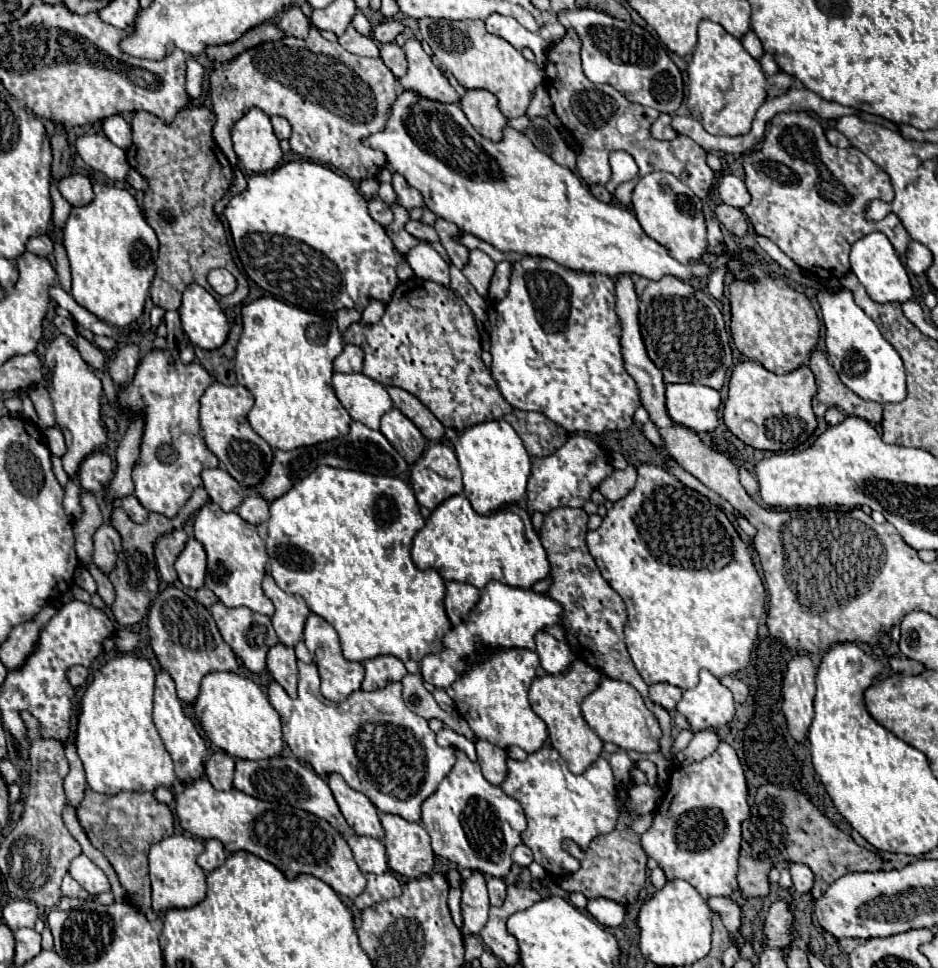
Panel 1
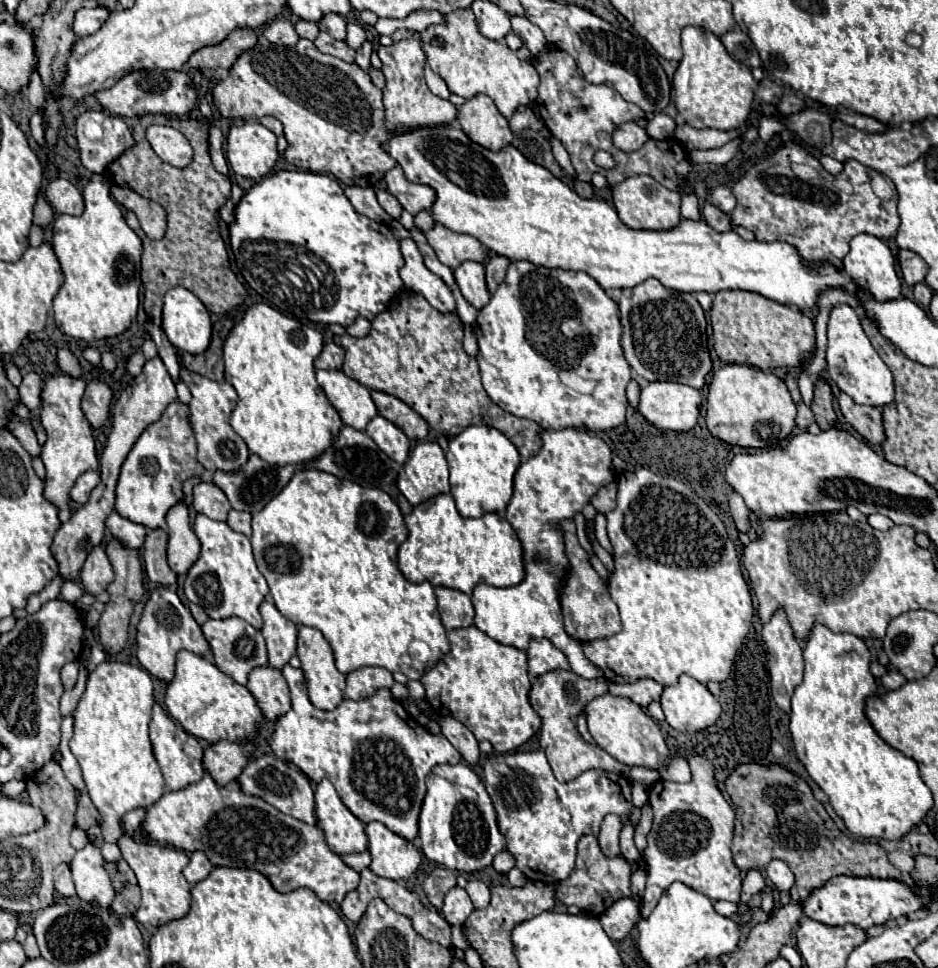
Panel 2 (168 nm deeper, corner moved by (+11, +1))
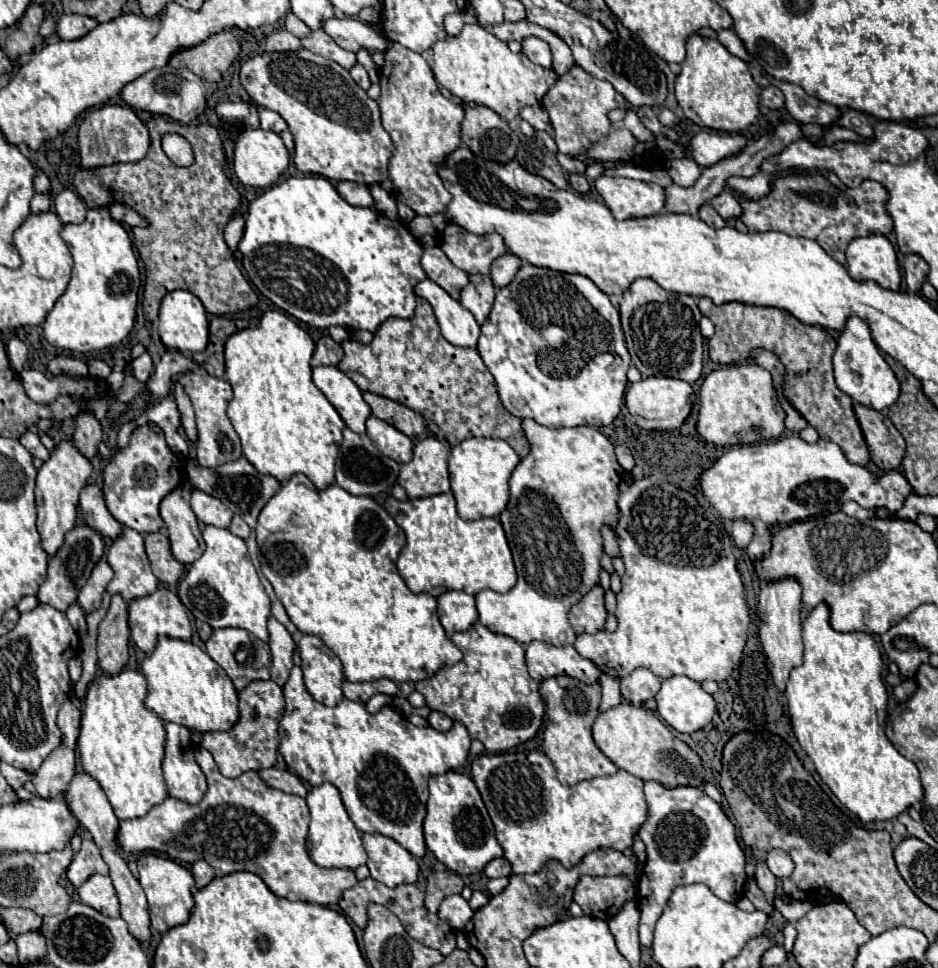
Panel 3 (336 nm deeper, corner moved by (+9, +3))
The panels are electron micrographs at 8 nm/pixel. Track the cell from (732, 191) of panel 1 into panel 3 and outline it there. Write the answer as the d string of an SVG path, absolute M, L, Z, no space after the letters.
M723 191L715 199L711 199L711 205L723 219L735 219L741 215L741 205L729 191Z

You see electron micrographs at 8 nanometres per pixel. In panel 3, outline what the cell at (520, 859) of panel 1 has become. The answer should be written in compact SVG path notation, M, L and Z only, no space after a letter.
M499 857L499 859L493 859L491 863L487 863L485 867L485 875L487 877L509 877L511 875L511 863L507 863L507 859Z

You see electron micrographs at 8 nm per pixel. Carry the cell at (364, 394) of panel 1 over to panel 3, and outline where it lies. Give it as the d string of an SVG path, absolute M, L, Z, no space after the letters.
M313 367L313 381L333 403L345 425L355 433L365 433L371 407L367 407L361 389L339 367Z

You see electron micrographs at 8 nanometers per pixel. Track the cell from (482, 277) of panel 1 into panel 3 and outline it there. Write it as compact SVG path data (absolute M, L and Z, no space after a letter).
M469 275L467 287L461 291L461 305L473 313L479 325L487 321L487 315L491 311L495 299L495 287L489 275Z

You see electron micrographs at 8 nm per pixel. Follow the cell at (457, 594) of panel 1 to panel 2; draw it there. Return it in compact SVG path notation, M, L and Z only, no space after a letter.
M435 587L435 595L437 595L439 613L441 613L441 623L447 631L473 625L475 613L473 613L473 603L469 595L449 587Z

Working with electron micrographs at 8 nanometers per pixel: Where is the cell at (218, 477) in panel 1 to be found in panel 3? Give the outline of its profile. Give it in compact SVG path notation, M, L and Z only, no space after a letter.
M193 491L191 495L191 507L197 515L197 519L205 525L215 525L215 527L229 527L233 511L223 505L219 499L213 495L207 495L203 491Z

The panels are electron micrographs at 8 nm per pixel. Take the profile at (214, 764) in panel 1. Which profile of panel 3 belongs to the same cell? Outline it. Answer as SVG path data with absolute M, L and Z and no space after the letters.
M255 681L239 691L239 723L233 725L231 733L203 733L201 747L207 749L219 771L225 777L239 777L245 771L259 771L273 767L277 763L277 745L279 745L279 719L283 717L283 691L275 681Z

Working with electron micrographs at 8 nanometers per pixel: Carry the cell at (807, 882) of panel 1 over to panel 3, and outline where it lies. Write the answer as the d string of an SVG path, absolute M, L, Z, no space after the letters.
M773 849L767 853L767 865L771 869L771 873L777 877L777 879L785 879L793 873L793 861L791 857L781 851L781 849Z

